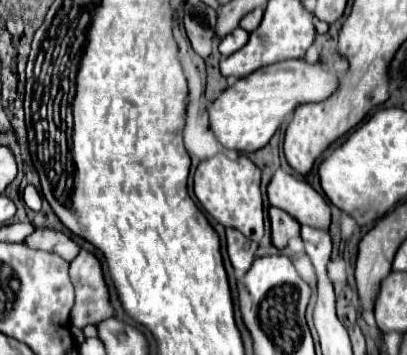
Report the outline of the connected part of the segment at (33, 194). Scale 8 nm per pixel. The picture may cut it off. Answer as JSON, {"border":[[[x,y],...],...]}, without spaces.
{"border":[[[28,185],[23,191],[22,199],[29,209],[33,211],[41,210],[42,207],[41,193],[35,186]]]}

